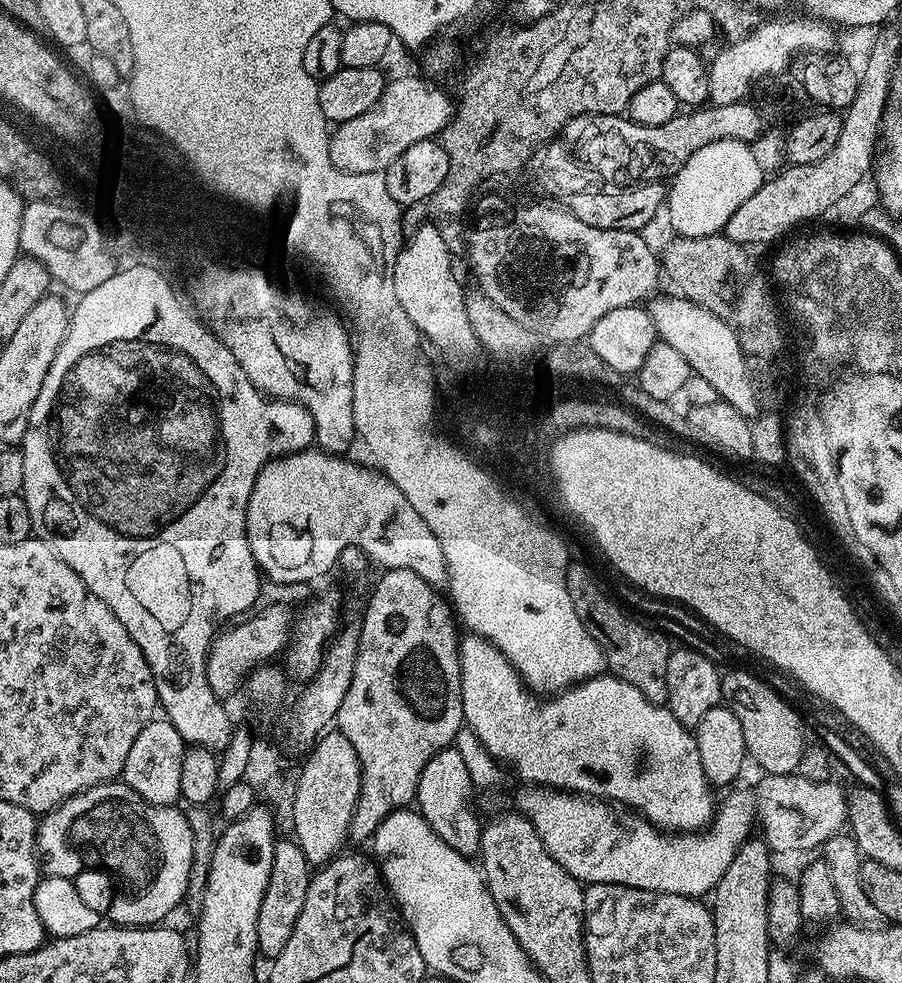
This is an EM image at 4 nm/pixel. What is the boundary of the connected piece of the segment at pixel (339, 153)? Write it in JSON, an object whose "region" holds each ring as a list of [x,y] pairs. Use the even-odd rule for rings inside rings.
{"region":[[[420,76],[389,79],[384,85],[382,98],[373,108],[366,110],[366,114],[358,114],[358,118],[350,118],[331,129],[328,149],[333,166],[359,176],[384,172],[398,157],[406,154],[414,142],[430,140],[443,133],[454,115],[454,100],[436,85],[439,83]]]}

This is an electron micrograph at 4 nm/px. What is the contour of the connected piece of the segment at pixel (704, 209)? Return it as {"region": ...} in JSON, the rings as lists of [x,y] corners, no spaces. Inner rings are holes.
{"region":[[[719,140],[702,146],[702,150],[686,158],[686,166],[671,177],[666,192],[666,212],[668,208],[673,233],[690,238],[723,233],[726,222],[730,222],[730,214],[762,187],[765,179],[766,171],[746,142]]]}

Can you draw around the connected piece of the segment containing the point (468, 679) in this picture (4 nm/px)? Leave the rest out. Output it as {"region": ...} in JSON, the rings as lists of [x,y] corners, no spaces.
{"region":[[[464,634],[460,636],[460,693],[467,731],[475,734],[493,761],[509,764],[525,785],[625,804],[628,810],[672,834],[695,834],[712,823],[713,789],[702,770],[695,735],[674,718],[668,707],[650,702],[630,682],[601,674],[541,698],[529,689],[516,673],[516,667],[486,637]]]}

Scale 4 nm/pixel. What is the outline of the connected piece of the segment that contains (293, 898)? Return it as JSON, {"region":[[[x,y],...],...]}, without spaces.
{"region":[[[277,839],[274,862],[270,870],[270,882],[262,900],[262,910],[258,912],[258,952],[265,961],[271,962],[286,950],[290,934],[294,934],[294,922],[302,914],[302,902],[306,902],[306,890],[310,879],[310,865],[306,854],[295,839]]]}

